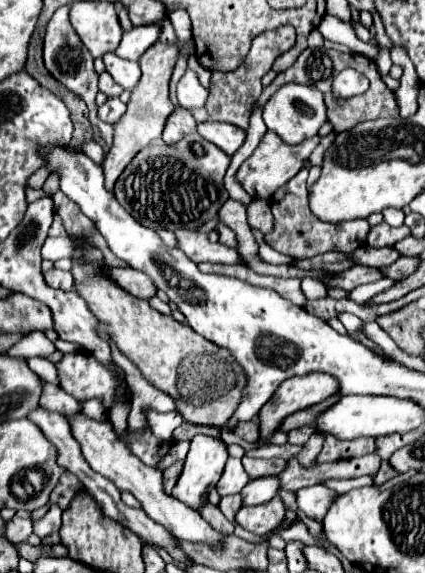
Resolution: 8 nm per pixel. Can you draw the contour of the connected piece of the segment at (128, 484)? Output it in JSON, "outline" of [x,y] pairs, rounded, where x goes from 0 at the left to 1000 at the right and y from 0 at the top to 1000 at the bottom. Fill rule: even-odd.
{"outline":[[[181,719],[176,726],[158,729],[162,743],[167,743],[167,757],[172,764],[186,771],[191,778],[191,792],[205,803],[205,810],[238,831],[256,834],[280,855],[304,855],[336,883],[341,897],[365,908],[369,914],[388,918],[393,925],[402,925],[402,932],[421,942],[445,942],[445,946],[482,946],[482,949],[511,949],[525,932],[506,928],[496,921],[496,914],[487,914],[468,894],[449,890],[445,883],[435,883],[431,876],[412,873],[407,866],[393,866],[384,855],[384,841],[379,841],[379,824],[365,820],[360,813],[341,813],[266,754],[261,736],[233,736],[219,729],[205,729],[195,719]]]}

